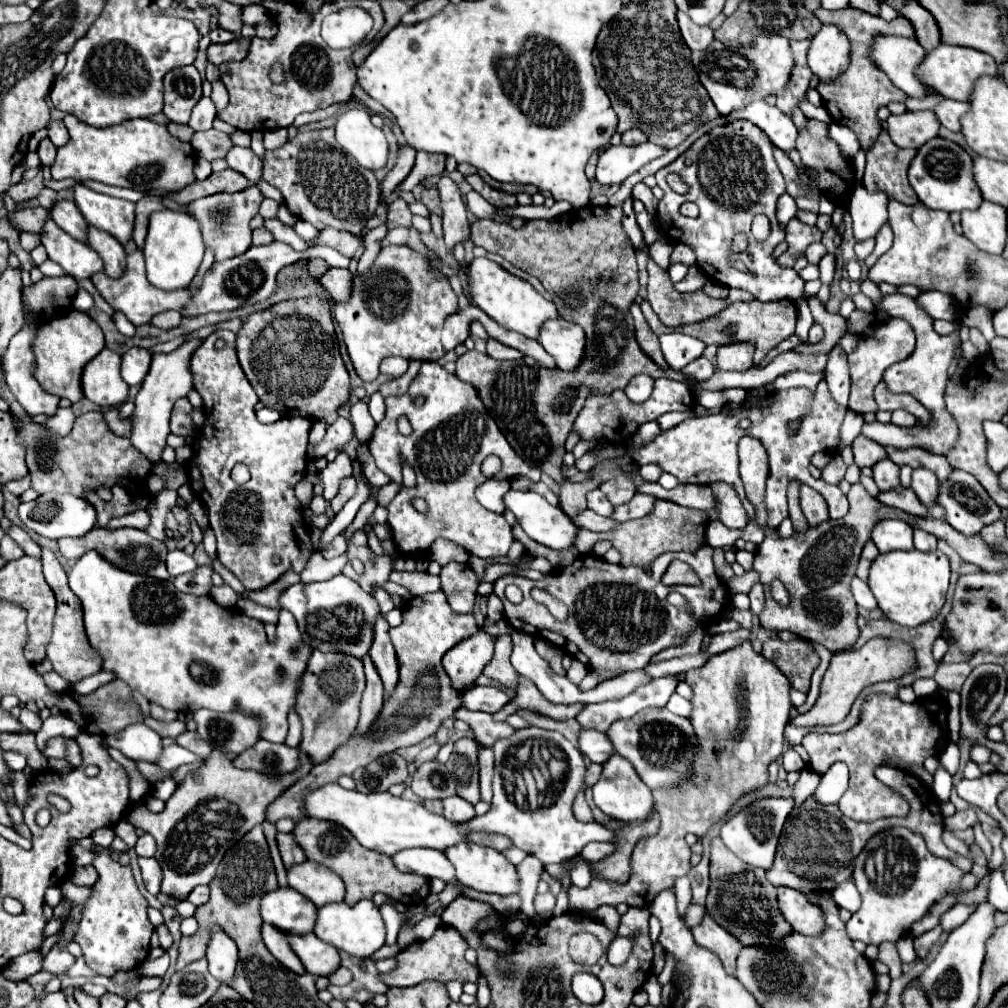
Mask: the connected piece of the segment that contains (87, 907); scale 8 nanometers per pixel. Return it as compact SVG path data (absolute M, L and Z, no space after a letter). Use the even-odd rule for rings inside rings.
M90 837L80 839L78 845L94 854L92 865L98 873L98 883L92 887L92 895L82 907L74 941L82 947L82 957L92 971L112 977L116 971L130 971L132 967L138 967L148 957L150 937L154 933L154 925L146 915L148 901L138 891L130 867L122 867L120 863L108 859L104 849L94 851L94 841Z

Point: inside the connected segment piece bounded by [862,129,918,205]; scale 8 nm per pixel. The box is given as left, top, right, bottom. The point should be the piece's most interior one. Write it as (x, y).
(886, 165)

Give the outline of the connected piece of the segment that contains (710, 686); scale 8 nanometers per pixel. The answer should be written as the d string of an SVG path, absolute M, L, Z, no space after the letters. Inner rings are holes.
M744 641L742 645L728 649L724 653L714 655L704 667L692 669L686 673L686 683L692 687L694 695L690 699L692 703L692 715L690 723L694 727L694 733L698 737L698 757L696 757L696 783L690 783L686 789L676 787L676 791L652 791L654 795L654 807L660 813L662 825L656 835L640 839L636 843L632 853L632 877L628 883L612 883L606 879L592 879L590 887L570 887L570 909L592 913L594 909L602 905L618 905L626 903L630 907L644 907L648 909L648 903L658 895L658 891L666 891L674 887L674 881L682 875L688 875L690 871L690 847L684 841L688 833L694 833L696 837L706 835L706 831L718 823L728 809L748 791L766 785L768 783L768 765L776 761L782 755L782 741L784 741L784 727L790 721L790 683L786 675L770 661L764 659L760 653L756 653L750 645L750 641Z

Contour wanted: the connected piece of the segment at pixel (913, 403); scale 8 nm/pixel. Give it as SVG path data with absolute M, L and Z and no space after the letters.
M880 383L876 387L876 393L874 393L874 399L878 403L878 409L880 411L896 411L896 409L906 409L908 413L912 413L920 425L928 425L932 421L932 413L928 409L924 409L914 397L910 395L894 395L894 393L888 393L886 385Z

